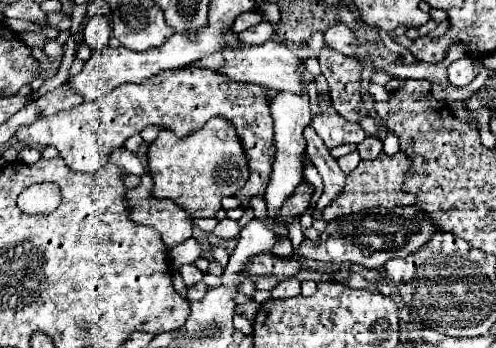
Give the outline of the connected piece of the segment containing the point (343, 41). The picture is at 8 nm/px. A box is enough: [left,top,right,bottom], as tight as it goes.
[325,24,361,56]

